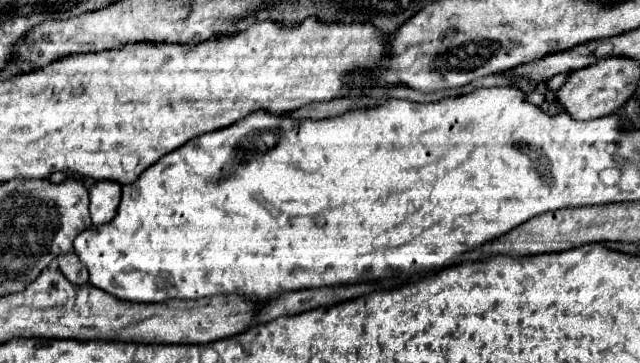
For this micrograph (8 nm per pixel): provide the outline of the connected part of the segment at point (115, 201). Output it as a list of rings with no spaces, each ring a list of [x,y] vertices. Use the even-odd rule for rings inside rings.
[[[95,181],[89,189],[91,193],[91,221],[93,225],[109,223],[121,199],[121,185],[117,181]]]

